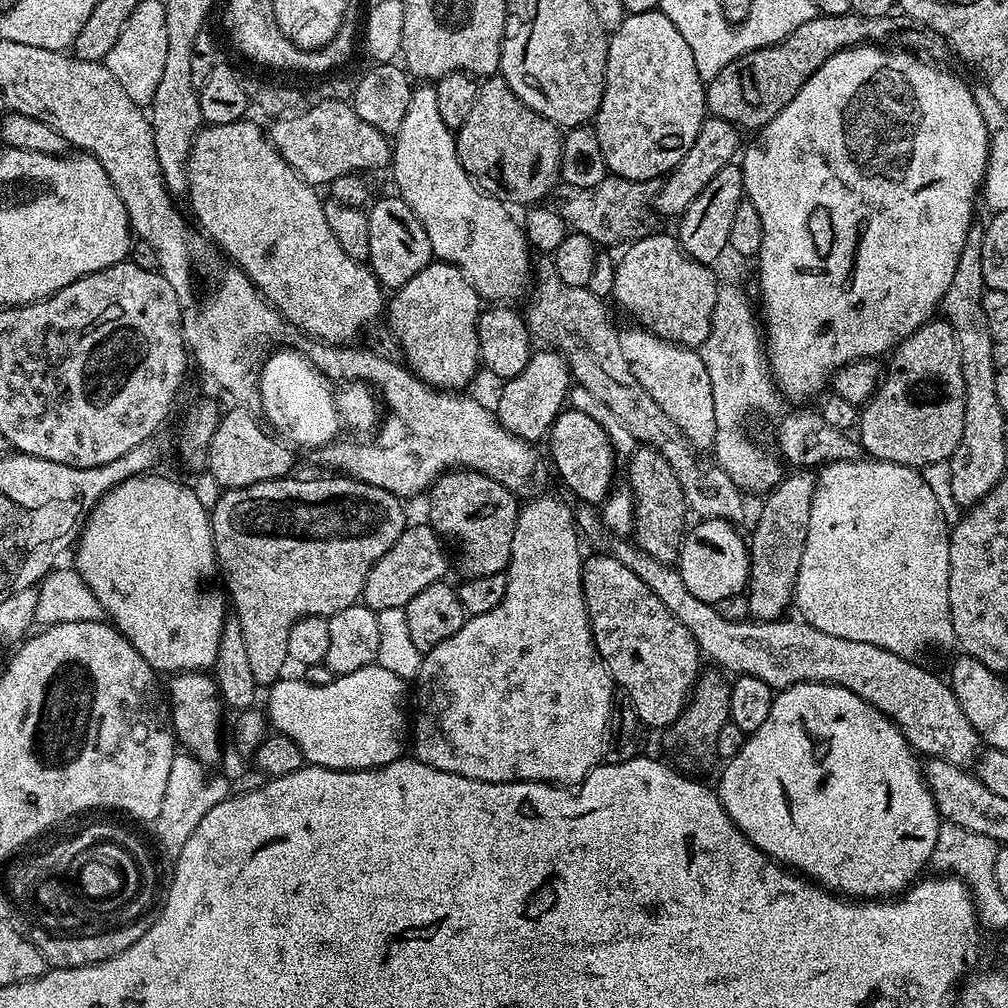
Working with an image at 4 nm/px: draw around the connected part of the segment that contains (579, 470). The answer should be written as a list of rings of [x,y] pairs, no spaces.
[[[569,407],[556,415],[556,421],[546,437],[548,452],[560,480],[585,505],[600,506],[613,491],[612,479],[616,476],[618,453],[612,446],[612,439],[603,424],[599,424],[590,414],[582,414],[578,409]]]

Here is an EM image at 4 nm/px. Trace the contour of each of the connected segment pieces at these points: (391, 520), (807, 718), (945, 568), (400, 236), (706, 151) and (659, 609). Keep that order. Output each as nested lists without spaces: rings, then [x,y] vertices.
[[[324,474],[321,480],[292,480],[293,478],[281,478],[278,480],[267,480],[251,484],[245,488],[230,488],[221,491],[216,505],[211,505],[210,519],[212,521],[212,541],[216,551],[216,566],[222,573],[222,584],[226,589],[230,608],[234,611],[234,619],[242,626],[242,639],[246,641],[246,651],[250,667],[254,673],[254,682],[257,686],[271,686],[285,675],[284,667],[289,667],[288,651],[286,641],[290,638],[290,626],[307,616],[323,616],[325,618],[338,614],[338,610],[346,610],[346,606],[357,603],[363,597],[366,574],[398,542],[398,538],[404,532],[406,521],[404,521],[404,508],[401,497],[390,494],[378,486],[370,486],[361,480],[353,480],[350,476],[343,474]]]
[[[795,684],[773,695],[766,722],[762,722],[762,726],[758,726],[758,730],[745,739],[736,757],[723,765],[718,795],[726,814],[730,814],[738,830],[742,830],[742,834],[746,834],[746,838],[750,838],[758,850],[765,852],[777,864],[845,898],[895,898],[916,883],[924,867],[929,867],[942,823],[932,791],[924,778],[921,761],[916,759],[917,753],[899,726],[874,705],[858,698],[858,694],[846,690],[841,684]]]
[[[861,458],[859,460],[839,460],[825,464],[816,477],[816,489],[810,506],[810,526],[806,534],[806,546],[802,550],[802,566],[798,566],[795,611],[804,623],[822,630],[822,634],[834,634],[834,638],[850,638],[850,642],[870,642],[870,646],[882,646],[890,654],[898,654],[907,660],[920,658],[931,648],[948,648],[956,644],[954,622],[950,618],[950,535],[949,521],[944,521],[940,500],[936,492],[923,480],[921,473],[901,464],[891,464],[885,460]]]
[[[399,194],[384,196],[367,209],[370,226],[370,250],[366,261],[376,281],[385,289],[395,290],[406,286],[414,274],[418,274],[425,266],[433,263],[434,257],[430,238],[426,238],[426,230],[422,230],[422,222],[414,214],[414,210]]]
[[[713,115],[705,118],[698,130],[698,138],[694,138],[694,146],[690,146],[690,150],[686,150],[686,158],[682,158],[682,162],[678,162],[678,166],[663,177],[662,183],[659,185],[654,201],[659,215],[661,217],[681,217],[687,207],[707,186],[707,183],[714,178],[718,170],[722,170],[723,167],[737,159],[742,148],[740,136],[742,136],[741,129],[736,125]]]
[[[611,554],[605,556],[592,556],[583,561],[584,565],[584,601],[588,603],[588,617],[590,618],[590,626],[592,627],[592,637],[596,643],[598,654],[604,660],[604,665],[608,667],[608,673],[611,674],[615,687],[620,688],[626,699],[634,706],[634,710],[638,714],[638,718],[649,729],[660,728],[667,729],[668,725],[677,720],[684,712],[684,707],[688,705],[688,701],[692,694],[692,689],[696,687],[698,677],[701,675],[700,660],[702,661],[702,653],[700,647],[696,645],[696,639],[690,634],[690,630],[686,630],[686,626],[682,626],[682,622],[678,622],[678,618],[674,618],[674,614],[670,614],[670,610],[666,610],[666,606],[662,606],[662,602],[658,598],[658,594],[654,594],[650,590],[650,586],[646,586],[646,582],[642,582],[642,578],[638,578],[638,574],[634,574],[634,570],[626,570],[626,566],[622,566],[620,559]]]

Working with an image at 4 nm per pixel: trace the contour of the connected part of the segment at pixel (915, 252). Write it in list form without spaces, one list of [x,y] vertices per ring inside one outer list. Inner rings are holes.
[[[875,43],[858,44],[822,62],[822,66],[818,66],[818,70],[814,70],[812,77],[802,86],[802,90],[790,98],[787,106],[765,128],[755,133],[756,141],[749,148],[747,145],[743,149],[738,164],[744,172],[744,195],[754,210],[762,214],[762,246],[758,257],[760,300],[764,303],[762,332],[766,337],[768,370],[783,395],[784,392],[788,396],[823,393],[829,387],[832,375],[841,366],[891,353],[896,345],[910,338],[910,334],[933,319],[935,312],[932,311],[941,307],[946,289],[954,279],[958,256],[962,254],[968,232],[974,226],[972,211],[976,208],[976,200],[978,204],[978,193],[988,165],[990,127],[984,121],[983,110],[976,105],[971,90],[958,77],[935,68],[932,65],[935,63],[908,50],[883,52],[880,48],[883,47]]]

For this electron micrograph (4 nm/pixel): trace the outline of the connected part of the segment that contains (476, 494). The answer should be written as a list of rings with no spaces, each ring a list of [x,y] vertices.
[[[449,470],[433,482],[426,499],[432,503],[427,523],[441,540],[456,544],[454,564],[460,567],[461,577],[498,574],[507,569],[518,511],[518,500],[511,490],[481,472]]]

